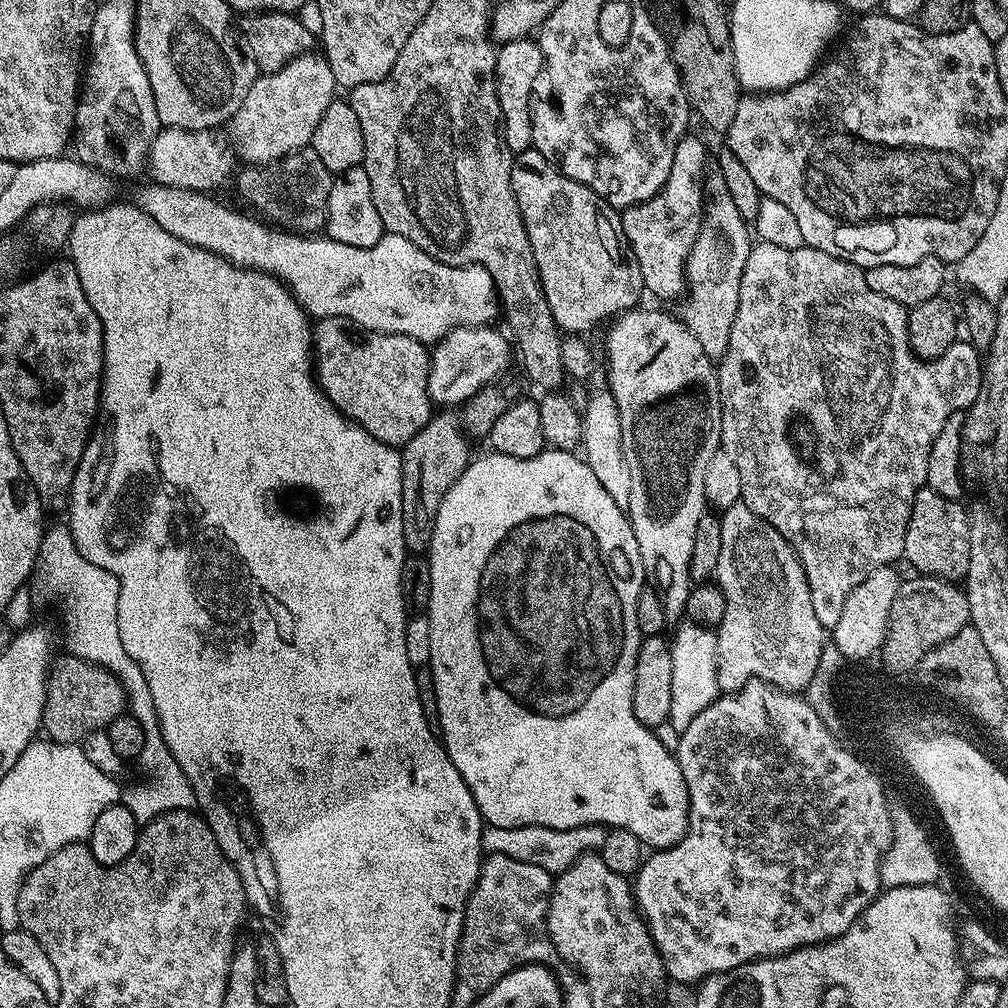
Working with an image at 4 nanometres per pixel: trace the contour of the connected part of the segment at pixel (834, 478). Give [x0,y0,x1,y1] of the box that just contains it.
[718,242,982,630]

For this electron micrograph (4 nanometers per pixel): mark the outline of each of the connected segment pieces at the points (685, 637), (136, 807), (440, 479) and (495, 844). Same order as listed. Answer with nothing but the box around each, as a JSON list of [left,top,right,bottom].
[[668,620,720,734],[128,666,196,824],[402,410,470,554],[480,824,605,874]]

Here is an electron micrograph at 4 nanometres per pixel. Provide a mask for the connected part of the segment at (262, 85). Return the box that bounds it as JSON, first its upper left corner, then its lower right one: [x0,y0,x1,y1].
[230,54,338,166]

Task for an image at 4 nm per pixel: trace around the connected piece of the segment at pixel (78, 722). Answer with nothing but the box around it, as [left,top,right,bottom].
[43,654,126,744]

